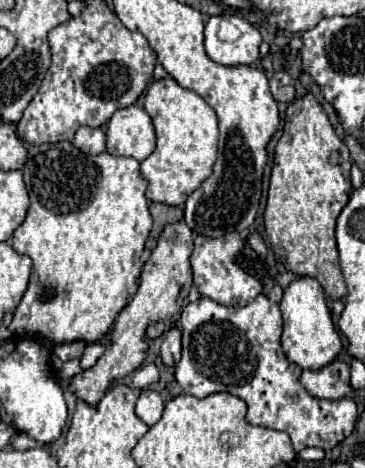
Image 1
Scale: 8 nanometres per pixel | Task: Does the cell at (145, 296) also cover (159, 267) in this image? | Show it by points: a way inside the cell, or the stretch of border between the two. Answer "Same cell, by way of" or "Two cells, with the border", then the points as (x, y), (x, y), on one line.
Same cell, by way of (152, 282)

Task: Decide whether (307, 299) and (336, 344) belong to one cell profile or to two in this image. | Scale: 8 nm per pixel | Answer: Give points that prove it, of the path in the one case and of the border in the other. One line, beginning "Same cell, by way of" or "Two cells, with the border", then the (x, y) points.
Same cell, by way of (321, 311)

